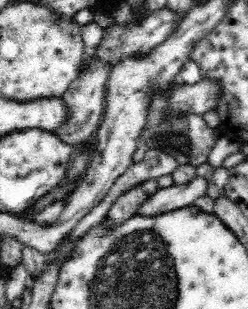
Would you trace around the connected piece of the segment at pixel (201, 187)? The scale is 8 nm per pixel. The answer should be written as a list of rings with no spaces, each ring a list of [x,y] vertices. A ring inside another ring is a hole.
[[[195,175],[189,182],[173,183],[167,188],[157,189],[155,194],[143,202],[138,213],[153,216],[153,214],[191,206],[197,199],[207,195],[209,183],[213,183],[212,180]]]

